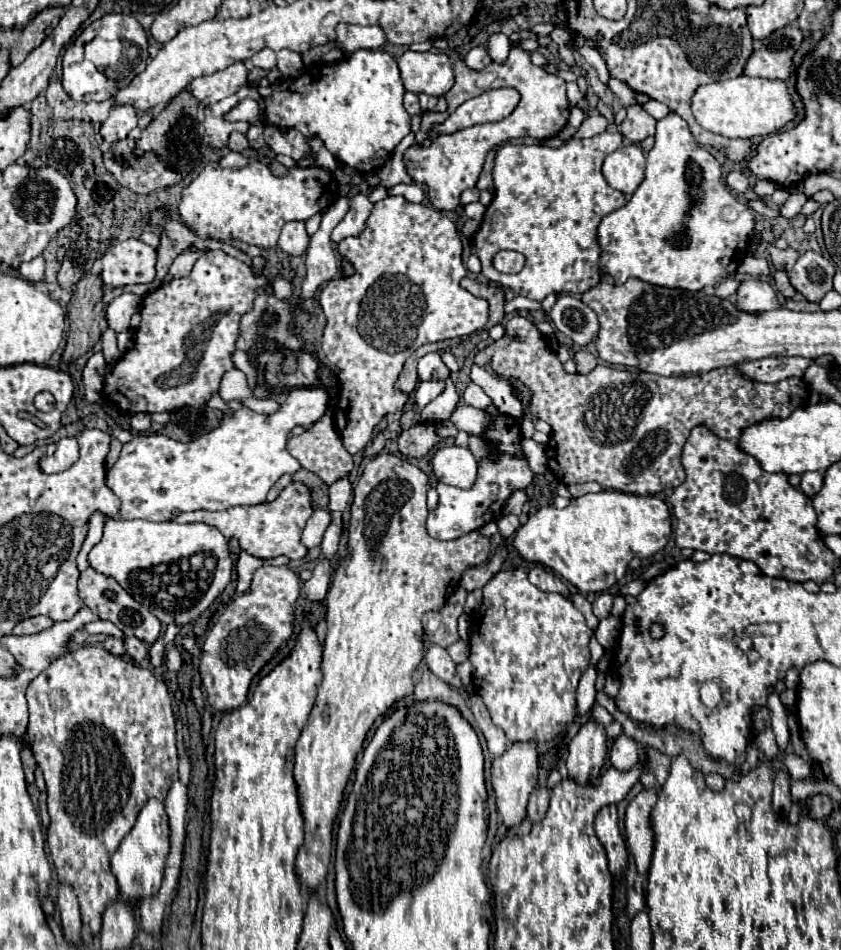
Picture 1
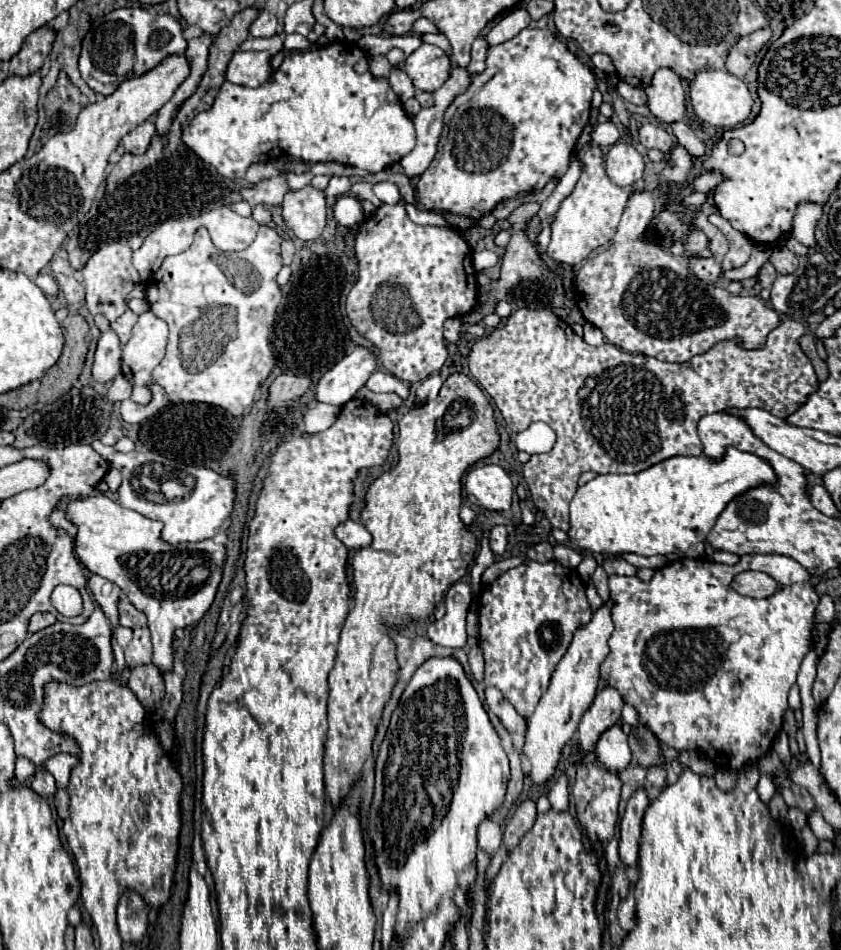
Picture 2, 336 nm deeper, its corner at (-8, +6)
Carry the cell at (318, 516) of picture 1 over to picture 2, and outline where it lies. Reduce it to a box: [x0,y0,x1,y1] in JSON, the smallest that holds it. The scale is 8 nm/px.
[335,519,373,549]

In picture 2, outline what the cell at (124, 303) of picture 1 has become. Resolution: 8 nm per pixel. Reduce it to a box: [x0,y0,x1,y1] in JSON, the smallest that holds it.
[111,309,137,345]

